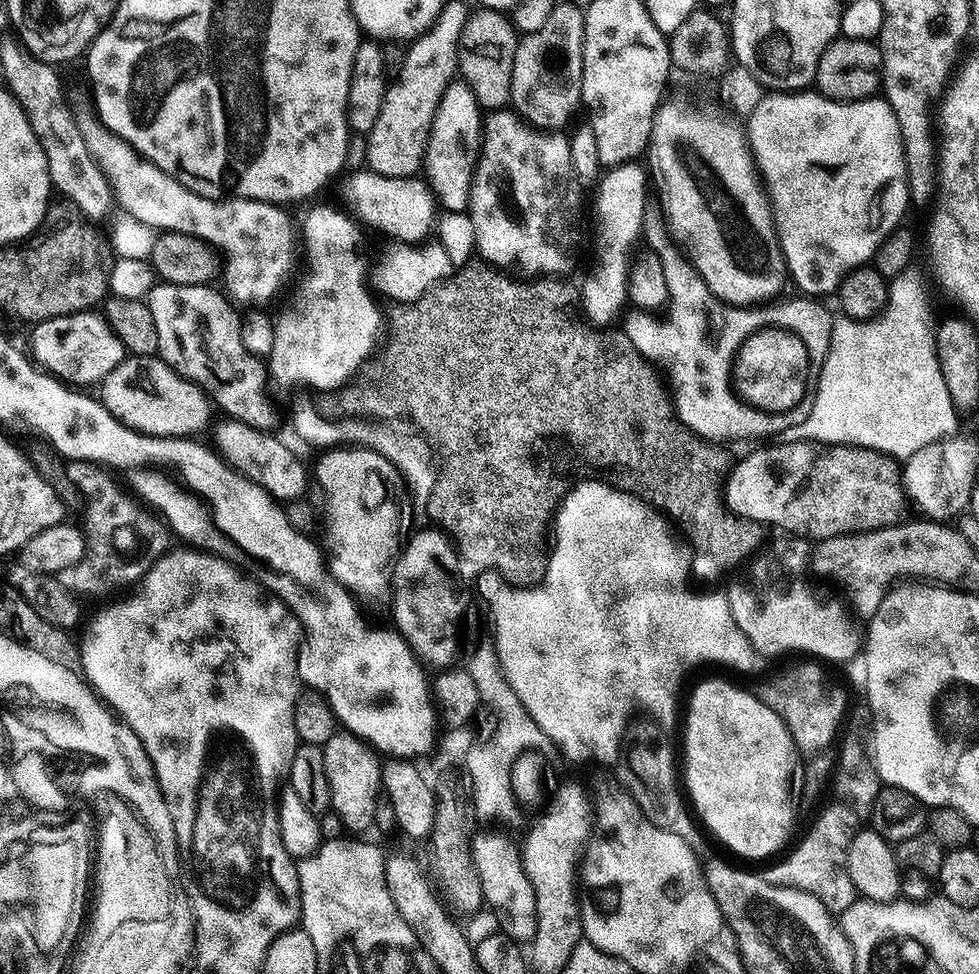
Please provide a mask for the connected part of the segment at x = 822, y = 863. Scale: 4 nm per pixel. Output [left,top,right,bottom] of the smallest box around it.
[762,803,858,914]

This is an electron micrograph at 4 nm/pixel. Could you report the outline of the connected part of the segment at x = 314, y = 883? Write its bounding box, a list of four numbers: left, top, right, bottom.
[296,839,415,953]

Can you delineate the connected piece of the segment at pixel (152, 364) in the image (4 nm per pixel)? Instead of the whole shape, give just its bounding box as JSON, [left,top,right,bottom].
[98,357,214,438]

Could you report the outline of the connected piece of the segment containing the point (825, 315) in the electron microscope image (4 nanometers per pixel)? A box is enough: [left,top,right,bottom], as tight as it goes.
[622,223,834,442]

